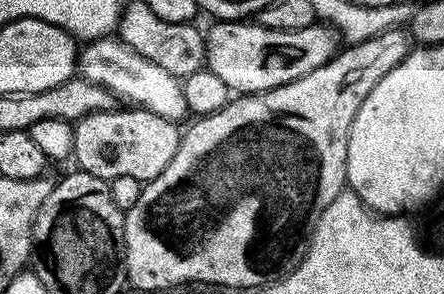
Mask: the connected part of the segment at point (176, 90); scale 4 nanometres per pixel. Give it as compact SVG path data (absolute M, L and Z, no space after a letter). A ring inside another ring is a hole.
M113 36L101 37L99 41L83 44L78 54L77 72L86 80L103 85L115 98L122 100L123 97L126 100L123 102L131 106L147 109L175 123L181 122L182 116L187 116L182 81L137 54L121 39L115 39Z

